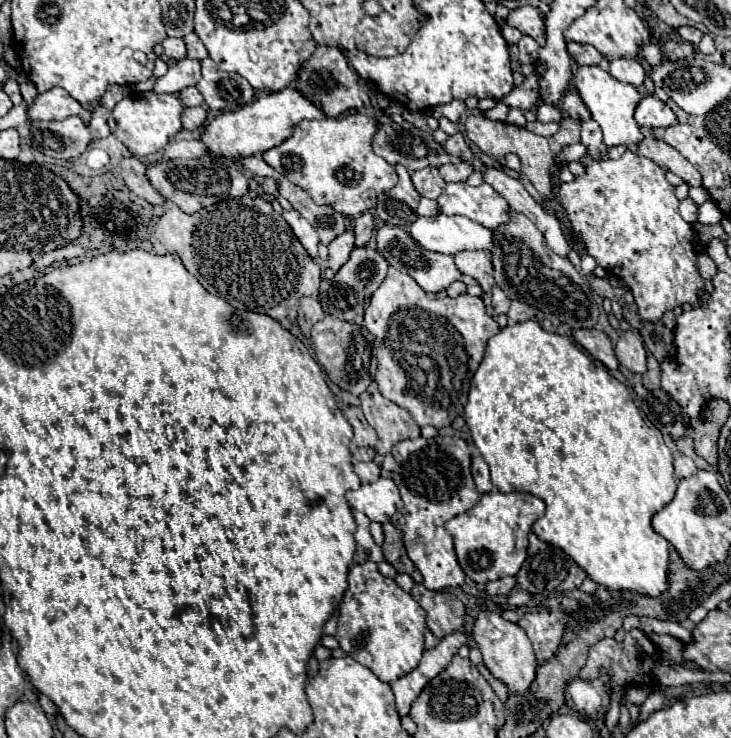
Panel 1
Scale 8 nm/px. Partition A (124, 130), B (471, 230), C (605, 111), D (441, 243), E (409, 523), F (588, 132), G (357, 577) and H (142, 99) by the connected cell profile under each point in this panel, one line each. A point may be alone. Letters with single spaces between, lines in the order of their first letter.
A H
B D
C
E
F
G

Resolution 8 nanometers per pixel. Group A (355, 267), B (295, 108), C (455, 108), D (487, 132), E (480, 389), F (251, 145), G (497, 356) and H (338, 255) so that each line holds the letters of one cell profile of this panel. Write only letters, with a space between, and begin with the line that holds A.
A
B F
C
D
E G
H

